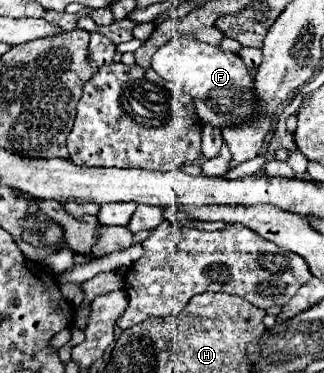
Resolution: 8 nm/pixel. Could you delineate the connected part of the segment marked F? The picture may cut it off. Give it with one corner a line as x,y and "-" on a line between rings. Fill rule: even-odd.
193,36
171,40
167,46
159,48
153,54
151,68
165,80
179,80
183,84
183,92
193,96
197,116
207,124
215,124
217,128
247,122
251,118
251,112
257,108
253,94
253,76
247,70
245,62
237,54
223,52
219,46
203,44

